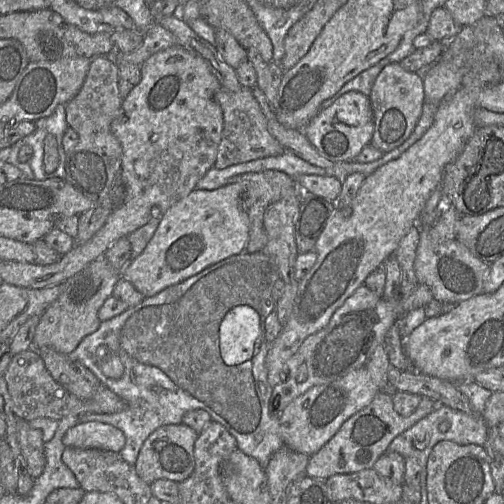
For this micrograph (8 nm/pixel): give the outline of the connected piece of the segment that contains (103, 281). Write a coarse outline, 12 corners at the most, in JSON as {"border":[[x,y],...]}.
{"border":[[103,256],[64,281],[32,349],[66,355],[98,329],[121,271]]}

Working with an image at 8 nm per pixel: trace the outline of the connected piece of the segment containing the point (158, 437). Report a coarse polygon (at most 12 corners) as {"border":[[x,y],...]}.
{"border":[[183,423],[158,427],[134,465],[148,484],[177,483],[195,466],[198,433]]}

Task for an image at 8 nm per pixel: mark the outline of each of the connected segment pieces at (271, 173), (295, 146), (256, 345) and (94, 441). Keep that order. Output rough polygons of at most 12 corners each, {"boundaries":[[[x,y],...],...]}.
{"boundaries":[[[266,170],[229,179],[242,187],[240,207],[250,221],[246,251],[268,242],[266,208],[303,190],[284,172]],[[257,85],[251,90],[269,133],[306,162],[323,169],[334,164],[318,153],[303,130],[286,128]],[[236,306],[219,328],[220,352],[229,366],[250,362],[267,369],[265,324],[250,306]],[[97,421],[69,428],[66,447],[119,452],[124,433]]]}

